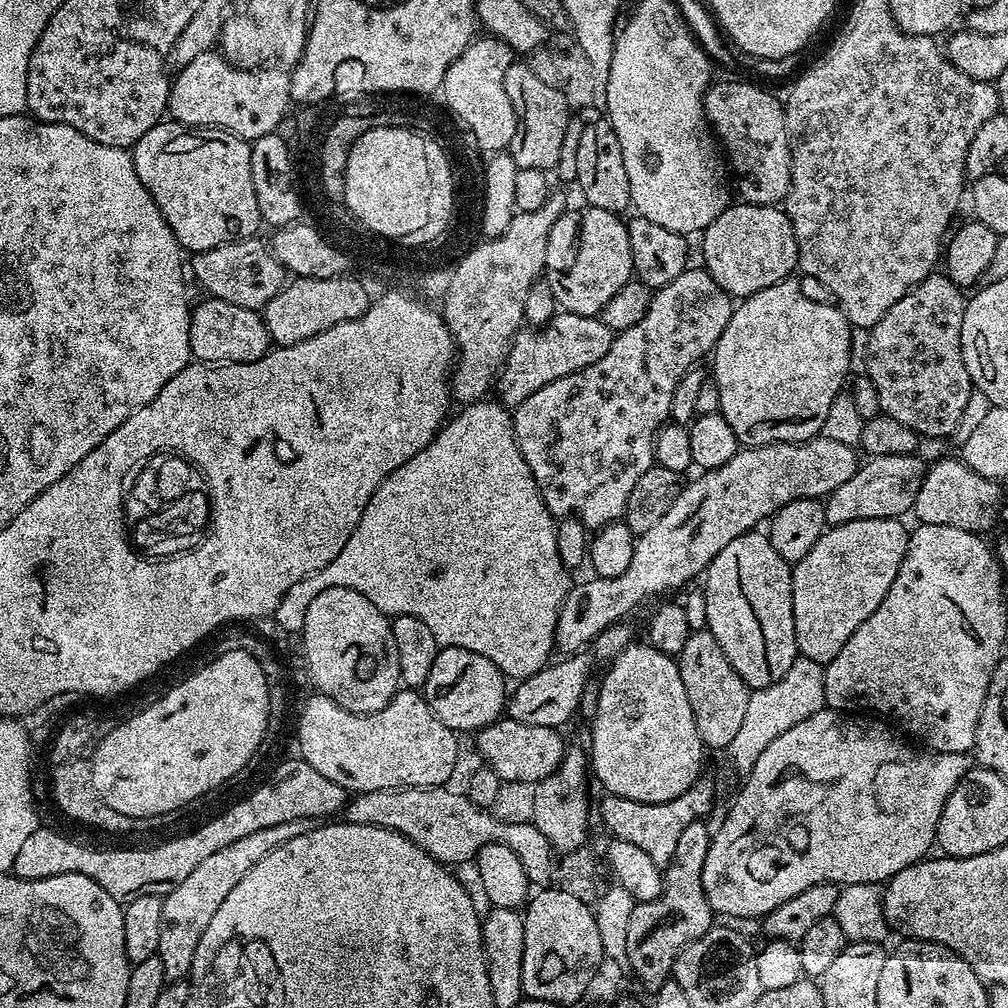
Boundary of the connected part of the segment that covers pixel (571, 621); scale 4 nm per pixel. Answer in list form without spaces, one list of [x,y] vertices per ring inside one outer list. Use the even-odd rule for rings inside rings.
[[[821,434],[811,436],[801,444],[763,444],[757,448],[744,446],[737,450],[730,462],[701,471],[697,480],[692,480],[689,484],[687,481],[681,487],[670,510],[666,510],[666,514],[662,514],[662,518],[658,518],[658,522],[650,526],[646,534],[636,537],[634,558],[630,558],[630,566],[626,566],[625,573],[618,578],[596,576],[592,580],[584,580],[581,584],[573,583],[569,587],[562,602],[562,610],[558,614],[556,648],[564,654],[575,654],[587,649],[598,634],[623,621],[627,612],[634,611],[636,604],[651,596],[660,596],[663,592],[691,585],[695,581],[692,579],[696,575],[697,579],[707,569],[708,563],[719,554],[722,546],[730,546],[734,538],[753,531],[760,523],[763,525],[782,506],[786,506],[786,502],[794,502],[798,498],[827,498],[856,472],[856,456],[858,457],[858,452],[853,445],[834,442],[834,438],[826,438]]]

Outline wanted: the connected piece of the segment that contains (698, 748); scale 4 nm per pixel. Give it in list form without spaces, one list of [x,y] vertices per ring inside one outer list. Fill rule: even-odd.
[[[633,642],[623,648],[618,655],[612,657],[607,665],[608,673],[603,674],[600,681],[601,693],[598,694],[597,716],[590,722],[592,728],[592,752],[590,748],[590,768],[600,779],[600,784],[605,793],[630,798],[634,802],[670,802],[670,798],[678,798],[701,775],[700,763],[704,760],[706,749],[704,743],[698,738],[698,726],[694,726],[694,710],[690,710],[690,698],[686,698],[686,686],[682,686],[682,674],[679,663],[673,657],[662,654],[662,650],[654,650],[647,642]]]

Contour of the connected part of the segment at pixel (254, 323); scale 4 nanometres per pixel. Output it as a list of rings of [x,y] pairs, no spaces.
[[[204,298],[200,305],[192,308],[190,350],[197,361],[206,364],[245,364],[261,360],[270,351],[264,317],[254,308]]]

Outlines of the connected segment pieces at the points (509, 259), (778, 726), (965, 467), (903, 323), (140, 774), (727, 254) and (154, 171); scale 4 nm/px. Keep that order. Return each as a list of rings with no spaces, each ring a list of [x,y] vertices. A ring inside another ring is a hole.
[[[553,191],[542,210],[517,212],[504,233],[481,239],[481,244],[470,247],[451,269],[445,290],[448,308],[442,315],[458,353],[450,376],[450,392],[457,405],[474,404],[491,393],[488,391],[500,367],[505,367],[512,341],[525,323],[526,293],[544,271],[550,230],[565,210],[563,194]]]
[[[797,655],[790,670],[786,670],[786,674],[778,678],[778,682],[749,691],[742,727],[734,737],[734,742],[730,742],[726,750],[728,764],[737,772],[737,777],[746,777],[750,774],[750,770],[754,770],[754,762],[758,762],[758,754],[762,754],[762,750],[766,750],[766,746],[774,742],[778,734],[786,734],[786,730],[798,726],[798,722],[806,722],[810,714],[818,714],[825,708],[824,670],[825,665]]]
[[[963,459],[936,460],[927,465],[922,486],[918,486],[918,498],[914,509],[915,519],[934,526],[958,526],[958,530],[987,533],[992,520],[1000,516],[1001,485],[990,478],[982,478]]]
[[[937,270],[918,282],[918,286],[911,288],[905,296],[898,298],[898,302],[894,302],[894,306],[890,306],[890,310],[878,318],[876,325],[867,329],[868,345],[864,348],[863,371],[870,382],[874,382],[874,390],[878,390],[881,413],[902,422],[902,426],[910,426],[917,437],[951,437],[962,418],[962,412],[966,410],[966,402],[970,402],[970,394],[974,391],[970,370],[966,370],[962,354],[965,303],[965,293],[956,281]]]
[[[229,647],[221,656],[214,657],[205,668],[198,669],[193,676],[188,676],[181,684],[174,685],[165,696],[158,697],[149,708],[134,713],[129,720],[122,721],[117,728],[116,725],[109,727],[106,738],[102,738],[102,742],[96,747],[96,753],[90,761],[94,774],[94,790],[98,790],[98,794],[102,794],[102,802],[106,802],[106,806],[114,806],[114,810],[118,810],[118,814],[126,814],[134,817],[138,822],[144,822],[151,816],[162,815],[164,808],[178,807],[180,800],[192,800],[196,795],[204,796],[207,792],[222,787],[227,780],[234,779],[251,762],[252,755],[259,750],[264,736],[267,737],[268,735],[268,683],[266,682],[266,674],[262,670],[262,666],[250,654]]]
[[[732,202],[710,226],[702,233],[704,241],[700,244],[700,252],[704,255],[703,267],[733,298],[743,298],[758,294],[758,290],[766,290],[766,286],[774,286],[778,282],[789,279],[797,271],[798,242],[794,238],[794,226],[790,222],[783,207],[770,204],[745,204]]]
[[[155,124],[131,149],[134,170],[185,253],[255,237],[262,228],[250,166],[251,143],[221,128]]]

